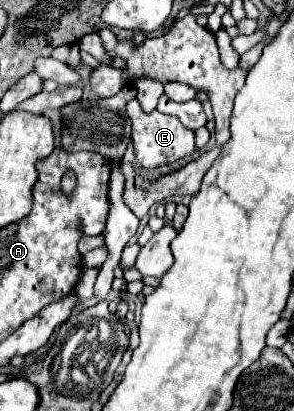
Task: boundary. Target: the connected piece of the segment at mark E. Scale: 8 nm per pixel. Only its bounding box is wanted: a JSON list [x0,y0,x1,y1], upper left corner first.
[125,99,195,169]

